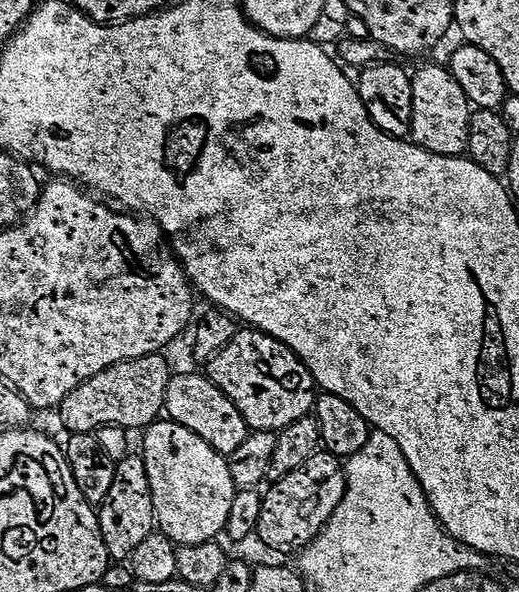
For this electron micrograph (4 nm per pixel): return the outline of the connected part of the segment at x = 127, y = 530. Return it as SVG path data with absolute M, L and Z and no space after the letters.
M129 453L120 463L115 464L113 485L108 496L97 507L101 537L105 541L105 549L112 560L130 560L133 549L145 541L156 530L155 510L153 509L153 493L149 489L149 473L145 469L142 454Z

